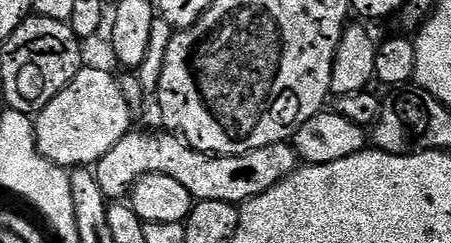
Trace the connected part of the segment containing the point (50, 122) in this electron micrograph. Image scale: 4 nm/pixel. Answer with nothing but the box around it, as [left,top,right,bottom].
[34,66,133,170]

